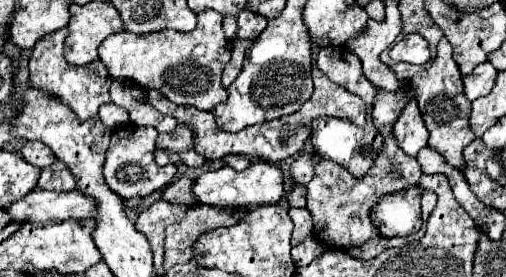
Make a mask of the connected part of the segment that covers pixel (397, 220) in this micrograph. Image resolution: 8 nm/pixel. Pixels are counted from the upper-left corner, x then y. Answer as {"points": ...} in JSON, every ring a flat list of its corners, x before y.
{"points":[[412,186,402,196,384,196,372,210,372,220,384,238,408,236,420,230,420,188]]}

